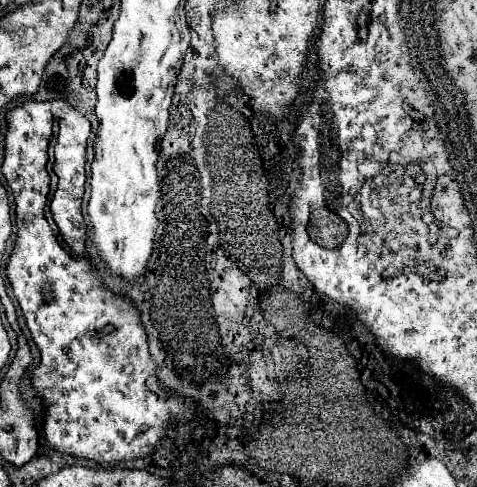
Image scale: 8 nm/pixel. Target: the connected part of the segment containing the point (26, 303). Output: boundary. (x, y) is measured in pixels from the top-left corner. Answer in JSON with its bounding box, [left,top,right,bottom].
[2,99,194,465]

